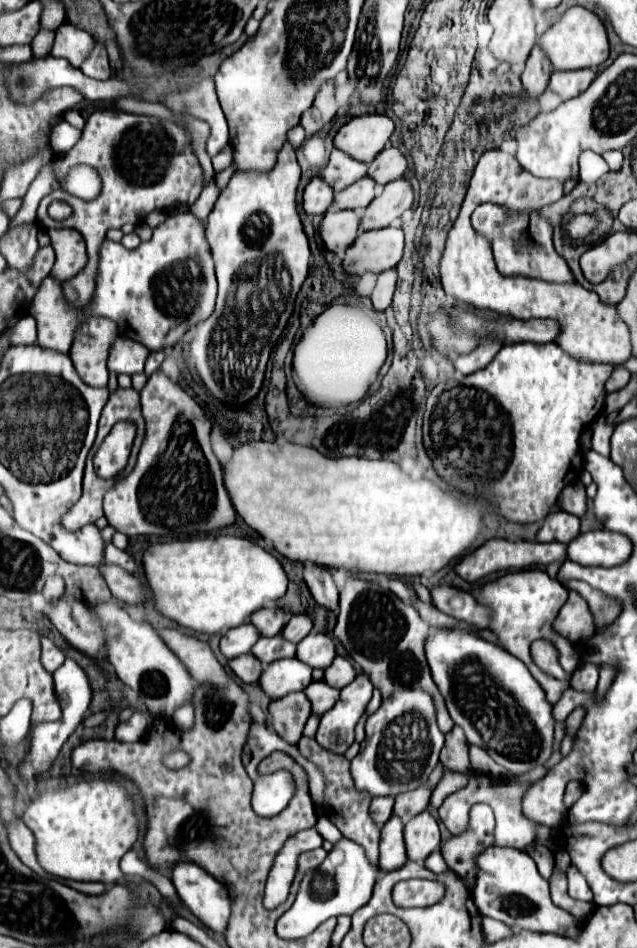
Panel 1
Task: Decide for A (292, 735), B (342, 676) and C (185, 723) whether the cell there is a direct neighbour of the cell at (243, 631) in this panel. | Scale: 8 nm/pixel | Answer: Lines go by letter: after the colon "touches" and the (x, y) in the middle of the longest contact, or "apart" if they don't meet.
A: apart
B: apart
C: apart

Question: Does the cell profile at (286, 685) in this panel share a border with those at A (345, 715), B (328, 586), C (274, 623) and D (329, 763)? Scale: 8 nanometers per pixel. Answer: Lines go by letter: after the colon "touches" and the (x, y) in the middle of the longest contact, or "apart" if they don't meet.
A: apart
B: apart
C: apart
D: apart

